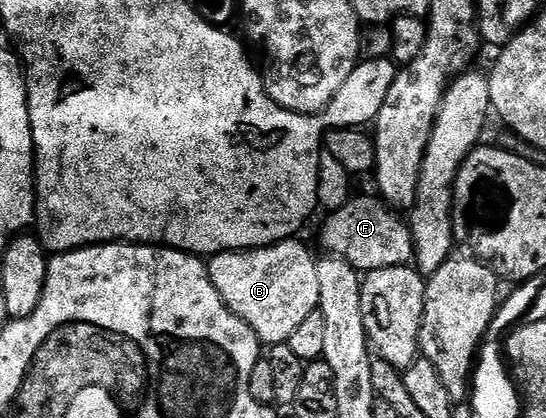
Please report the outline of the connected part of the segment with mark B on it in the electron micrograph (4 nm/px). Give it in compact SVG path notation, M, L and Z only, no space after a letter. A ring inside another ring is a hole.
M289 238L280 240L277 244L271 244L269 248L253 248L243 252L220 252L217 256L213 256L207 261L208 273L214 282L214 286L218 290L218 294L224 299L225 306L227 306L235 316L242 318L242 322L246 322L246 326L250 326L254 330L257 341L264 343L265 340L266 343L272 344L271 346L283 345L310 319L313 313L317 311L317 304L319 302L318 277L315 273L317 261L314 257L312 258L311 250L308 249L306 245L299 244L298 241L299 239Z

